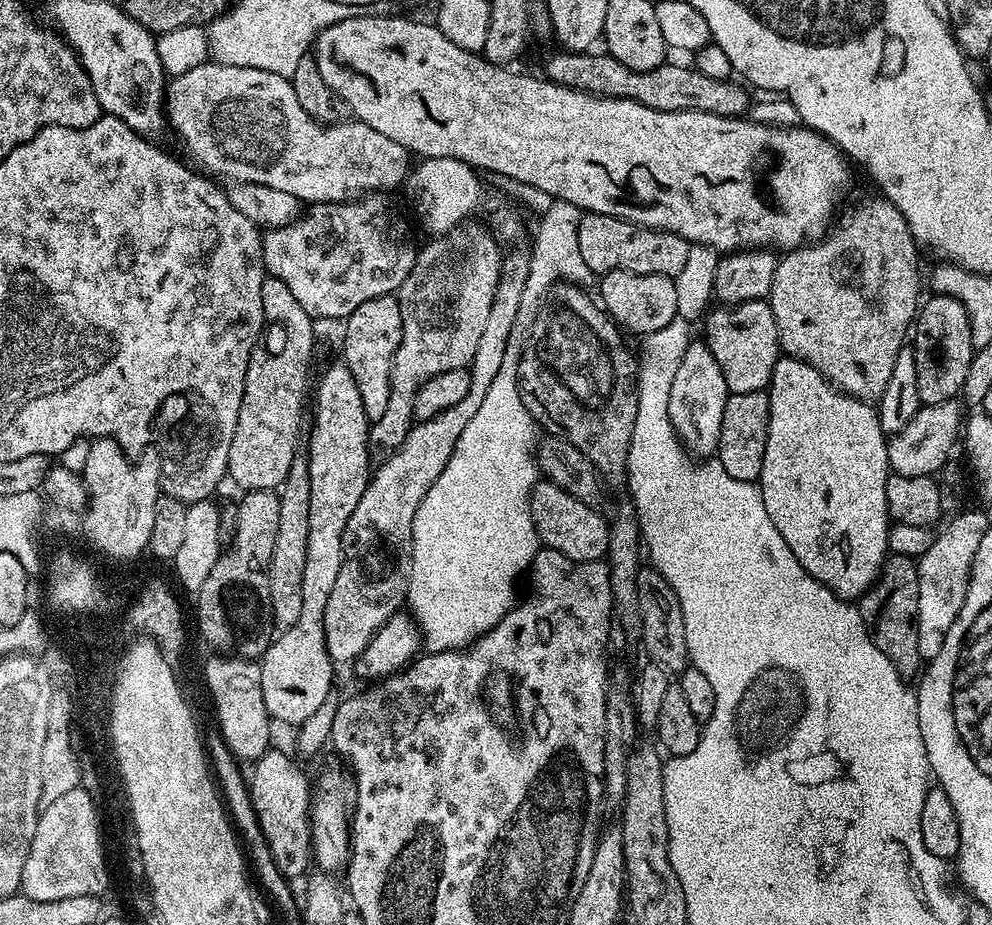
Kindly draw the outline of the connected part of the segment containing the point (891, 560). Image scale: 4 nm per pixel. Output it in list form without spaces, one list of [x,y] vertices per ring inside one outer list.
[[[889,555],[876,579],[872,581],[872,587],[858,600],[860,617],[864,620],[874,646],[878,646],[878,650],[882,650],[882,654],[890,658],[898,674],[905,678],[911,678],[912,675],[915,677],[922,668],[922,661],[918,654],[918,626],[916,625],[918,614],[916,565],[917,561],[913,557]]]

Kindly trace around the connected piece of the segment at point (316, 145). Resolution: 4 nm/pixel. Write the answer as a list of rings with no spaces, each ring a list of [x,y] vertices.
[[[217,62],[199,64],[194,70],[175,77],[167,85],[166,120],[180,131],[189,150],[202,163],[224,160],[220,164],[220,172],[229,176],[229,181],[273,187],[274,190],[285,191],[309,205],[342,202],[349,197],[348,192],[388,190],[384,188],[396,188],[399,184],[401,187],[410,171],[408,149],[355,118],[346,124],[321,124],[313,116],[306,114],[306,110],[302,110],[302,102],[298,102],[298,94],[294,94],[291,79],[279,77],[269,70]]]

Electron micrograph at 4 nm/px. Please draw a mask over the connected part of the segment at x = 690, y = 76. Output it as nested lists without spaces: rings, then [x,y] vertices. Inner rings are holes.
[[[563,50],[557,53],[557,56],[550,57],[544,64],[543,75],[553,84],[564,84],[568,88],[579,88],[601,96],[620,96],[624,100],[637,100],[639,104],[645,104],[654,110],[663,112],[699,110],[716,112],[719,116],[729,118],[740,118],[754,103],[753,97],[748,97],[749,89],[743,83],[735,84],[735,79],[732,78],[726,80],[708,78],[695,66],[683,68],[680,64],[665,62],[654,70],[635,72],[622,66],[618,58],[607,54],[592,56],[593,54]]]

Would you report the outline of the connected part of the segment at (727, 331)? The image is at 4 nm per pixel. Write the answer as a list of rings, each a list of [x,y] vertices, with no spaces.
[[[761,298],[747,300],[744,304],[714,308],[706,316],[706,321],[708,320],[706,343],[714,354],[714,362],[718,362],[722,370],[722,378],[726,378],[729,393],[765,391],[772,380],[774,366],[782,356],[778,326],[774,322],[772,307],[768,305],[767,299]]]

